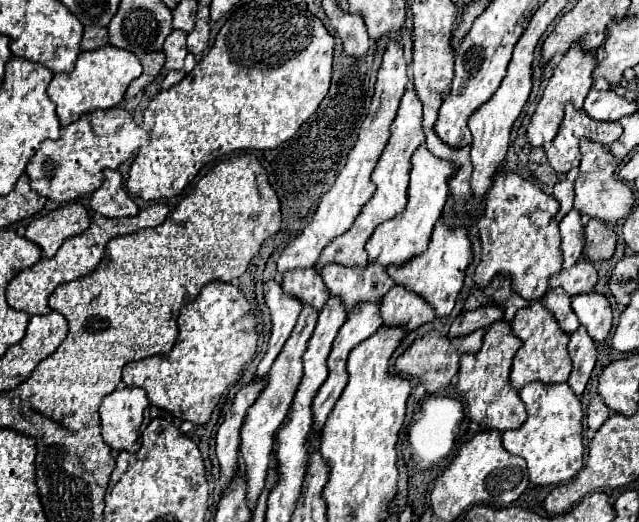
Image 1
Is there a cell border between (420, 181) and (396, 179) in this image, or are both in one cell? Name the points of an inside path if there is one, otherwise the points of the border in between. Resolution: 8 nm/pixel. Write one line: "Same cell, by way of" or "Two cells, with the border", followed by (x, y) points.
Two cells, with the border (367, 253), (365, 246), (375, 228), (379, 224), (398, 216), (405, 209), (408, 200), (407, 190), (410, 180), (411, 156), (421, 144), (426, 144)

